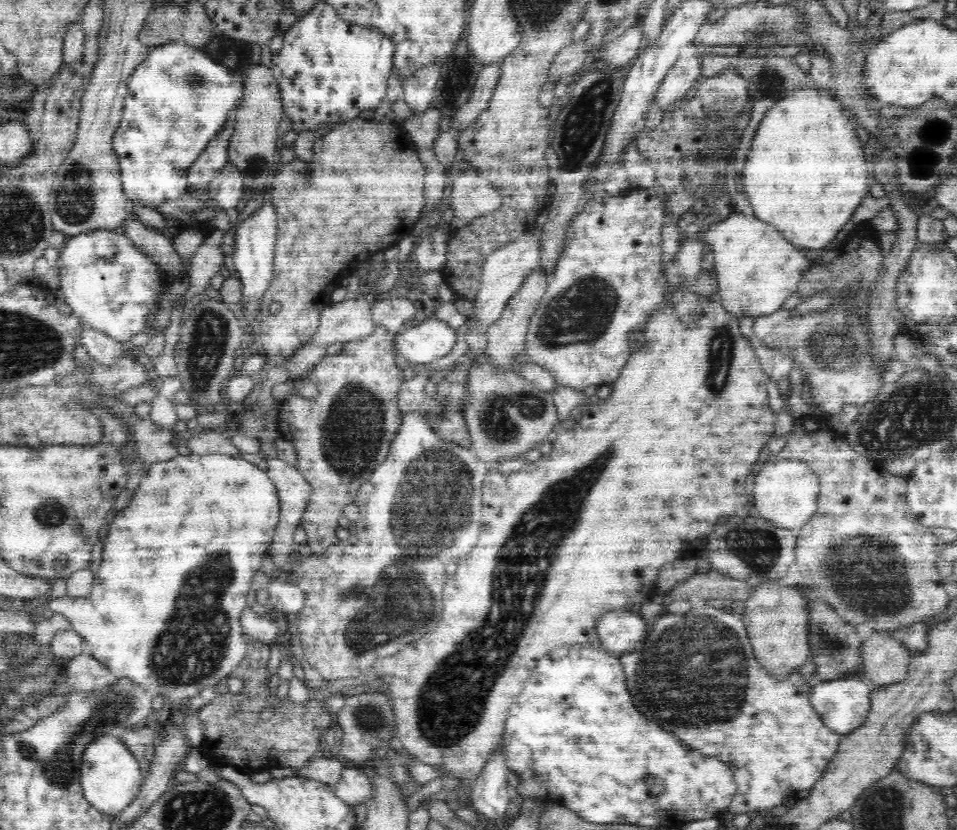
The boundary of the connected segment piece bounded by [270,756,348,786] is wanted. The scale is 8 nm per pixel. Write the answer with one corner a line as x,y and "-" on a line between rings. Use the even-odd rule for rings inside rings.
314,756
304,766
297,768
290,768
288,766
284,768
274,768
270,770
270,773
274,779
304,777
333,786
337,782
340,782
342,771
346,765
348,765
348,763
344,760

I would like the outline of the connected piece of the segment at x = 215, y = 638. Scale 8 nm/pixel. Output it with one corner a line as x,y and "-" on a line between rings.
178,454
172,460
160,460
152,464
146,476
134,490
128,508
119,511
120,514
109,522
112,526
110,534
103,540
102,561
100,568
95,574
95,582
90,594
81,598
65,596
56,600
43,600
43,608
46,615
53,613
61,614
70,624
74,632
88,645
87,652
92,659
100,661
108,670
120,678
127,678
134,684
139,684
146,692
158,694
165,700
168,709
174,710
184,704
188,704
192,698
198,698
202,690
216,686
223,678
228,678
231,672
238,668
246,657
246,635
241,626
241,617
244,610
249,606
247,595
250,592
252,581
261,576
260,566
262,560
269,556
269,548
272,544
273,534
280,516
280,501
275,484
272,484
267,471
259,469
242,457
226,456
225,454
206,454
206,456

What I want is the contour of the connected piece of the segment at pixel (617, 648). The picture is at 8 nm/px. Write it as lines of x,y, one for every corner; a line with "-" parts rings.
611,611
598,622
601,648
615,655
632,653
634,644
645,638
647,625
641,614

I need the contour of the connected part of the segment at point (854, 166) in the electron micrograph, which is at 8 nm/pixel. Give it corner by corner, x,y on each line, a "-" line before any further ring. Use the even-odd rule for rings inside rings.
813,84
800,85
793,90
766,112
756,130
744,164
744,191
750,196
750,206
756,218
776,226
776,231
792,245
820,250
834,242
862,198
870,195
870,158
862,148
863,140
856,136
855,120
844,114
843,105
835,94
821,92

